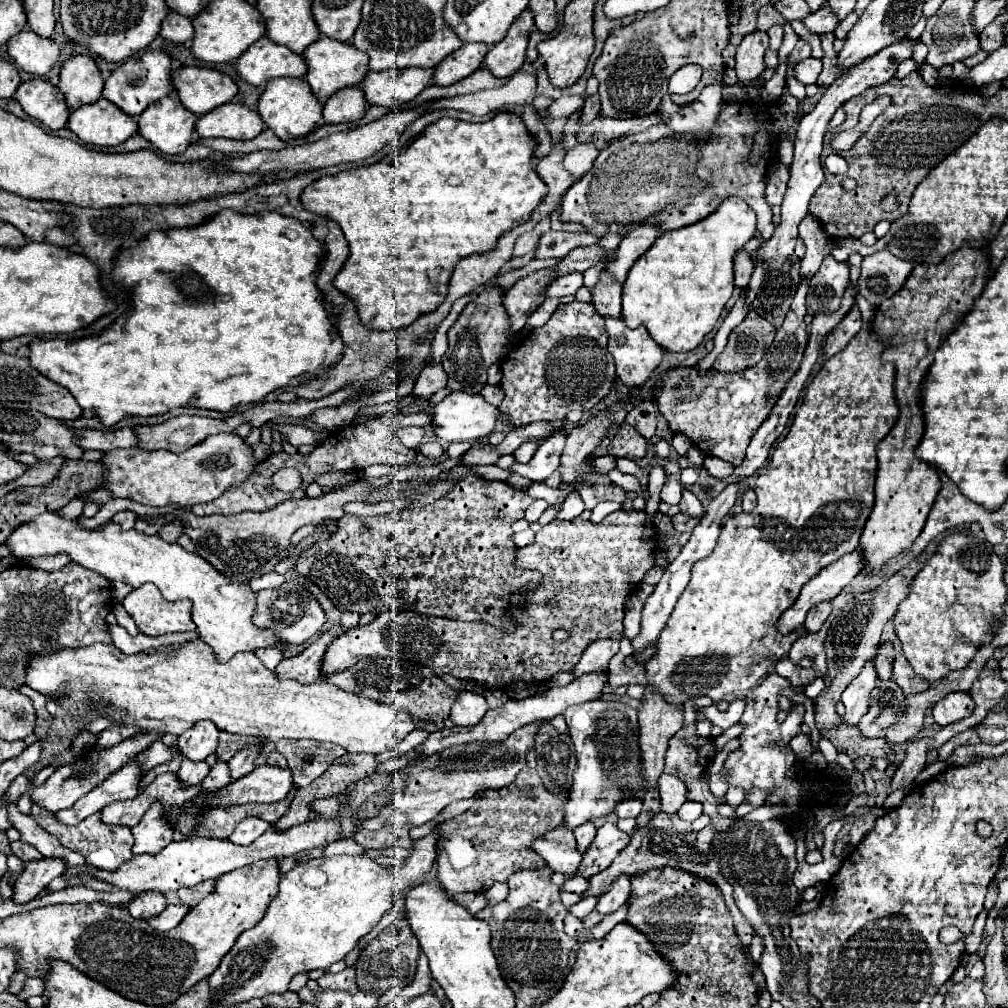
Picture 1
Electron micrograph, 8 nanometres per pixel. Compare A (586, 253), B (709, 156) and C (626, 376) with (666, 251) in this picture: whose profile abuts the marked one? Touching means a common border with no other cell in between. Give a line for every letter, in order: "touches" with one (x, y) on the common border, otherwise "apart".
A: apart
B: touches (715, 210)
C: touches (645, 329)

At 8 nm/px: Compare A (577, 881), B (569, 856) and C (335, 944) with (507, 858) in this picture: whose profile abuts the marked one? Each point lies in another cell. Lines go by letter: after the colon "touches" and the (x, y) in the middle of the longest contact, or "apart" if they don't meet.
A: apart
B: touches (536, 839)
C: touches (438, 843)

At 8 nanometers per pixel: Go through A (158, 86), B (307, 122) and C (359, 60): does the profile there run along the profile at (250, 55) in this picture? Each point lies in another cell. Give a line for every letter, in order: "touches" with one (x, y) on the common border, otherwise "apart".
A: apart
B: touches (283, 77)
C: touches (305, 65)

